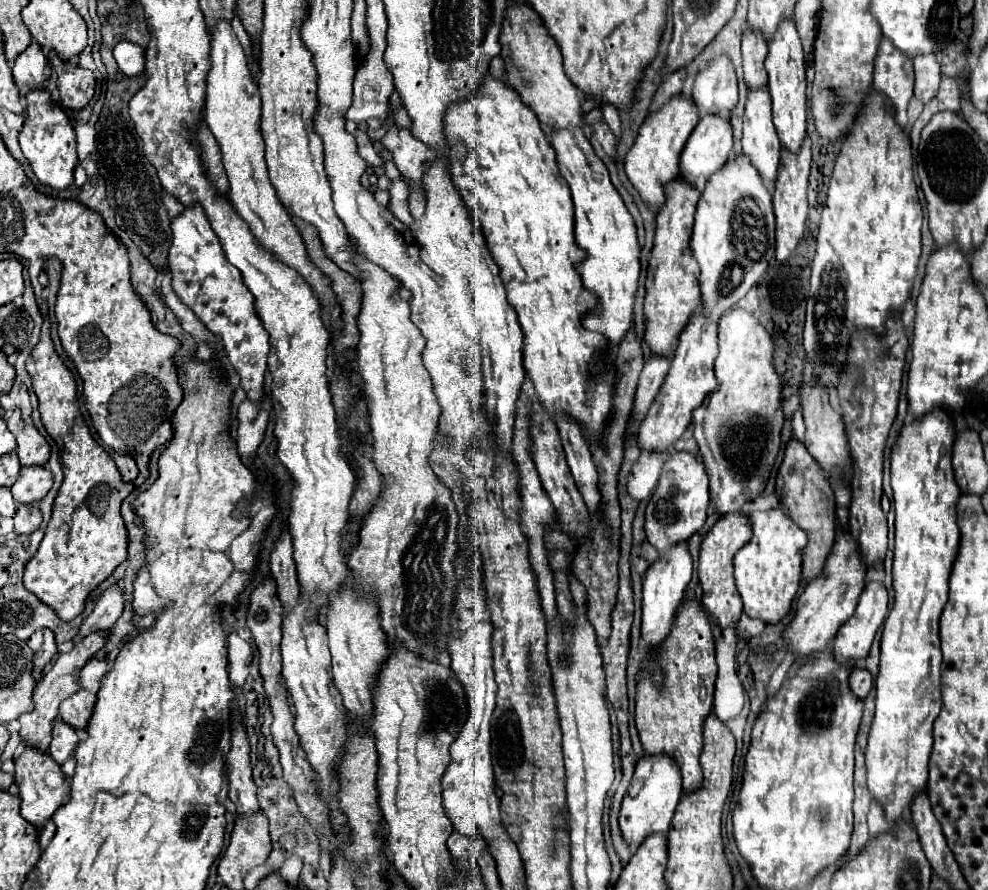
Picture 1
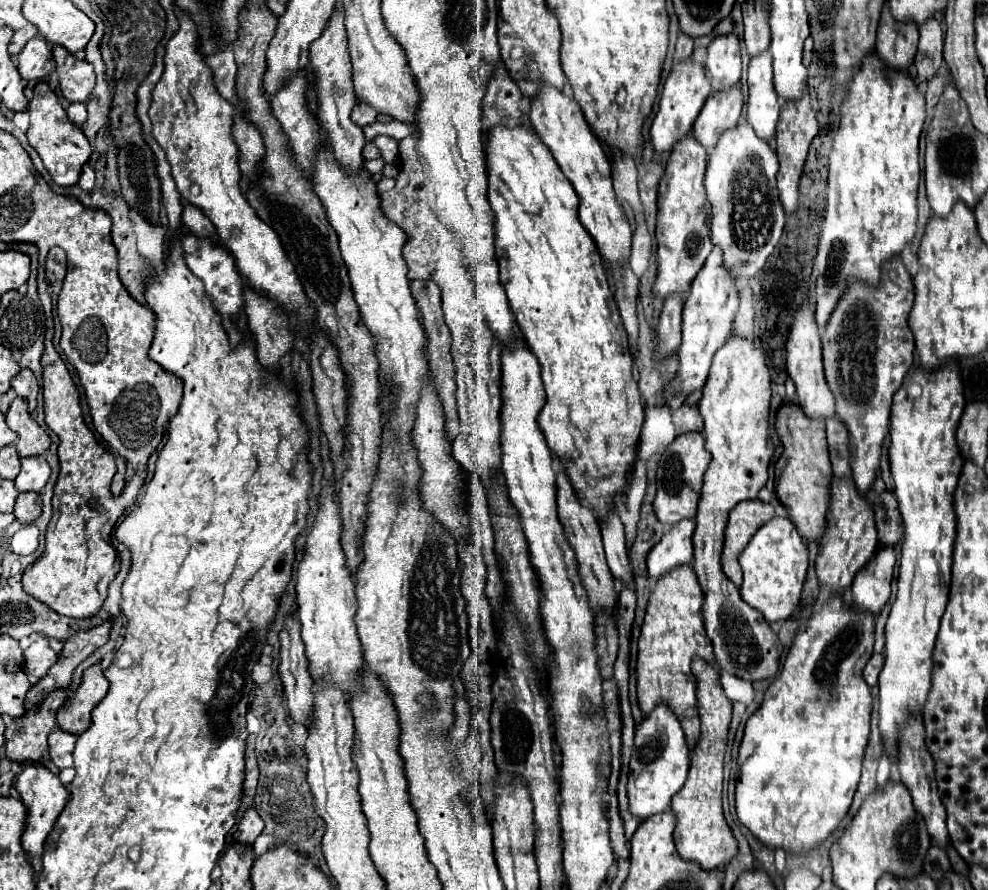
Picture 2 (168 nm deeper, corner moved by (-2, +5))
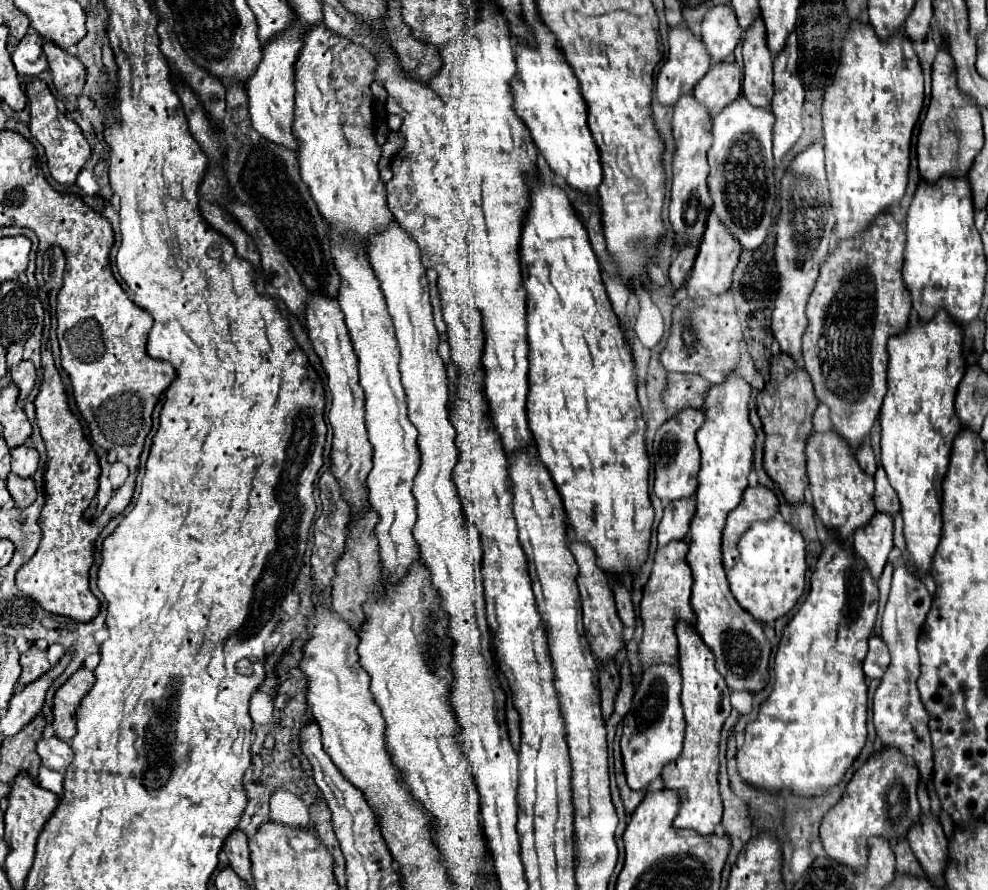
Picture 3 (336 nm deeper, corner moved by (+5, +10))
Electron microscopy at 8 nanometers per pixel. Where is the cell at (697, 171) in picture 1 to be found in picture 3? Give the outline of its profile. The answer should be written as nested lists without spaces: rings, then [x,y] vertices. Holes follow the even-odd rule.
[[[724,62],[696,84],[694,98],[708,110],[710,116],[720,114],[728,104],[740,96],[740,70],[736,62]]]

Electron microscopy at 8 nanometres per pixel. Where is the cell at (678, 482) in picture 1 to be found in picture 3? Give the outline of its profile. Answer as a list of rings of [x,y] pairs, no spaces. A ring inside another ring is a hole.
[[[688,408],[658,428],[656,438],[654,438],[652,456],[654,456],[654,494],[660,500],[672,502],[672,500],[682,500],[682,498],[694,496],[696,474],[700,470],[700,450],[696,446],[694,434],[698,432],[698,428],[702,424],[704,424],[702,410]]]

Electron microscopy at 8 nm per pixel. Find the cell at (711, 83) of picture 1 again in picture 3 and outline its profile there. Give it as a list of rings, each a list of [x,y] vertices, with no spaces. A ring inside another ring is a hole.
[[[714,6],[702,20],[702,42],[712,58],[712,64],[724,62],[740,42],[740,26],[728,6]]]

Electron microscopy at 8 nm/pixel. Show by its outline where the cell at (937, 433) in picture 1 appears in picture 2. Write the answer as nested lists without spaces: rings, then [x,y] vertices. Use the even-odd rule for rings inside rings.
[[[957,363],[939,367],[935,375],[927,375],[917,367],[903,379],[901,389],[893,397],[889,463],[899,511],[905,521],[905,541],[901,549],[897,599],[885,625],[885,665],[879,673],[879,727],[891,757],[897,757],[899,727],[913,713],[921,713],[931,687],[931,651],[935,647],[951,583],[951,557],[957,527],[953,493],[963,467],[955,431],[963,409],[963,381]]]

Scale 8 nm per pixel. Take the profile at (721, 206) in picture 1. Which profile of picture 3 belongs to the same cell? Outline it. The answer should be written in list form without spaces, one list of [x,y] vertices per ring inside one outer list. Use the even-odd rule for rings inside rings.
[[[740,96],[712,120],[714,142],[708,150],[708,190],[714,200],[712,212],[740,242],[742,250],[756,250],[772,226],[776,204],[776,180],[772,160],[772,126],[770,110],[758,110]]]

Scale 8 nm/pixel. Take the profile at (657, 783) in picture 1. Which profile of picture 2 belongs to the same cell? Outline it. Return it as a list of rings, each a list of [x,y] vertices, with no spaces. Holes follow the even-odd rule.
[[[661,703],[651,711],[651,715],[645,715],[645,719],[635,727],[635,747],[629,763],[629,783],[627,783],[627,795],[629,795],[629,807],[631,813],[647,819],[655,813],[663,813],[671,807],[671,797],[683,787],[689,773],[689,747],[683,735],[683,729],[679,727],[679,719],[675,719],[671,707],[667,703]]]

